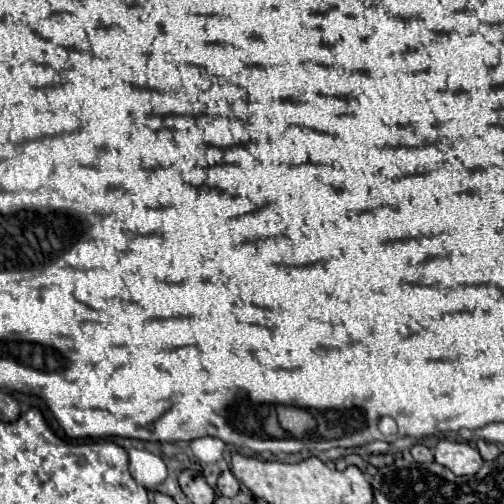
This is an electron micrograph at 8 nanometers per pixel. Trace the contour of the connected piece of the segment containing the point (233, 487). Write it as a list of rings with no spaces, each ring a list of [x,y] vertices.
[[[223,472],[217,480],[217,490],[223,496],[235,496],[239,492],[239,482],[235,480],[235,476],[231,472]]]

